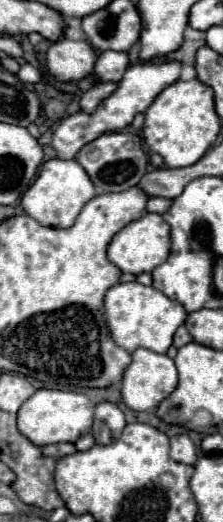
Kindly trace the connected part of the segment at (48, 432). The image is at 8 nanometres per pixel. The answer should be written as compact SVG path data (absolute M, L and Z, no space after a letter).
M39 389L21 405L19 417L17 417L17 429L37 447L43 447L49 443L61 443L61 441L75 443L81 435L91 431L93 409L95 409L95 403L83 393Z

